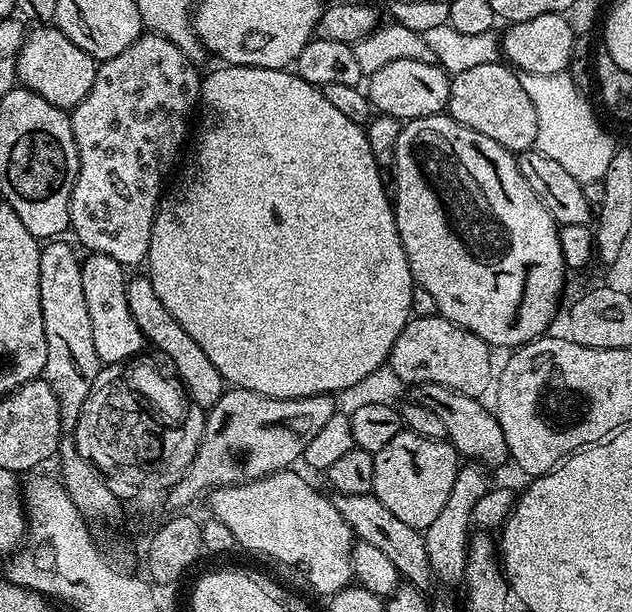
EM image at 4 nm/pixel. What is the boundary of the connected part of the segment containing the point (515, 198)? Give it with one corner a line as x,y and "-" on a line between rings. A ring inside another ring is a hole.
441,112
431,117
417,117
403,124
400,139
396,139
392,170
394,170
392,204
398,234
416,284
424,287
424,291
429,291
432,299
436,299
439,314
452,323
472,331
472,335
484,339
487,345
491,347
499,345
500,348
506,349
505,351
513,351
519,345
527,345
529,341
536,341
543,336
549,330
546,328
549,327
550,320
553,319
554,312
558,309
558,300
562,297
562,284
566,281
568,270
560,247
560,235
558,234
560,226
554,220
554,216
546,210
544,203
536,199
536,191
528,187
524,175
520,175
517,156
510,150
500,147
496,139
488,139
488,135
480,135
480,131
472,131
453,121
445,112

